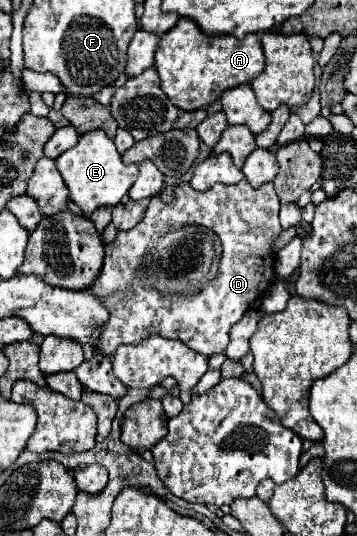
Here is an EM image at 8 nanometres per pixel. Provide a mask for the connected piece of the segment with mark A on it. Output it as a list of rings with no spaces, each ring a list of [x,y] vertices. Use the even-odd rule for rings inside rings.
[[[180,18],[172,30],[162,34],[158,48],[156,48],[156,62],[154,68],[160,76],[160,86],[166,96],[180,108],[180,110],[198,110],[210,106],[214,100],[222,96],[224,90],[234,88],[244,82],[252,82],[264,70],[264,52],[256,38],[256,34],[248,34],[244,40],[238,40],[230,34],[204,34],[194,20]]]

